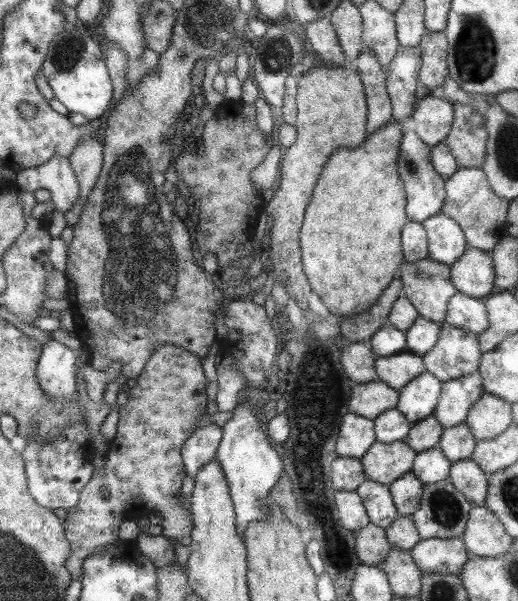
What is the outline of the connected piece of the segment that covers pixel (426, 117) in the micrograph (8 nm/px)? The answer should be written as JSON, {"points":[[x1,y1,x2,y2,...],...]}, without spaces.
{"points":[[426,92,412,115,415,132,431,147,444,142,454,126,454,104,450,100,433,97]]}

